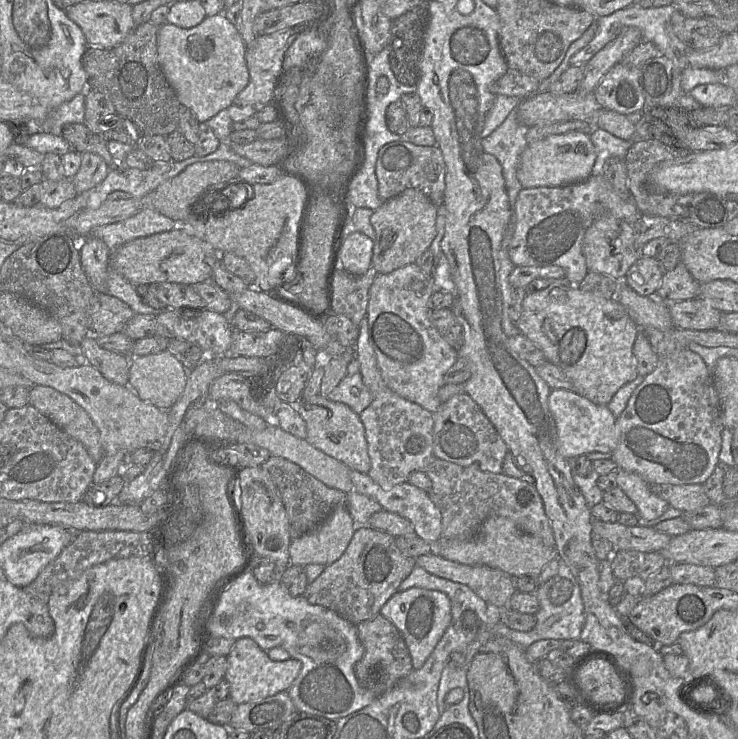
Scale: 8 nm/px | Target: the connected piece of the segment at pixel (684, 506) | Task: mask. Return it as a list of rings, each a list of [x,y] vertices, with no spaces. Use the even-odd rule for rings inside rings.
[[[651,484],[650,490],[682,512],[691,512],[710,503],[701,484]]]

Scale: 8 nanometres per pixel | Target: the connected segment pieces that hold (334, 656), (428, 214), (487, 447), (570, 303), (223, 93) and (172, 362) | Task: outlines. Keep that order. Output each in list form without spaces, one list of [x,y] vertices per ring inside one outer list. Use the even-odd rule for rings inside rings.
[[[251,569],[215,602],[203,635],[207,643],[210,637],[234,640],[249,637],[264,651],[281,647],[291,658],[299,660],[301,671],[287,690],[299,712],[337,720],[376,699],[359,685],[355,676],[354,666],[364,653],[357,626],[332,610],[309,603],[302,595],[292,597],[280,581],[259,583]]]
[[[407,188],[373,211],[370,222],[375,231],[372,266],[378,274],[387,274],[417,259],[429,249],[436,236],[437,207],[420,190]]]
[[[467,393],[452,396],[432,415],[435,458],[460,466],[477,467],[485,472],[503,473],[508,447],[480,406]]]
[[[575,285],[549,286],[526,295],[516,325],[523,335],[543,351],[547,361],[564,373],[576,393],[597,405],[608,405],[622,386],[638,376],[633,346],[640,329],[615,298],[603,298],[582,291]]]
[[[206,16],[197,26],[184,29],[170,23],[158,27],[157,58],[161,71],[181,105],[190,109],[199,123],[233,105],[235,97],[247,86],[249,72],[245,61],[246,45],[236,27],[224,16]]]
[[[168,350],[130,358],[128,386],[144,402],[168,411],[182,395],[188,371]]]

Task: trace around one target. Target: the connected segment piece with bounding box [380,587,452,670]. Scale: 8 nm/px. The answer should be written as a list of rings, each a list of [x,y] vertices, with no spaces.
[[[412,587],[395,593],[381,608],[380,614],[389,619],[403,635],[413,668],[420,669],[433,652],[451,622],[451,602],[440,591]]]

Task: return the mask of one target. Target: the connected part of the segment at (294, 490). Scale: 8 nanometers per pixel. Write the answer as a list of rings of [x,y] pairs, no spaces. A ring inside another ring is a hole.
[[[270,456],[261,466],[268,474],[284,504],[291,539],[296,539],[322,524],[339,506],[346,506],[347,494],[330,488],[297,464],[279,456]]]

